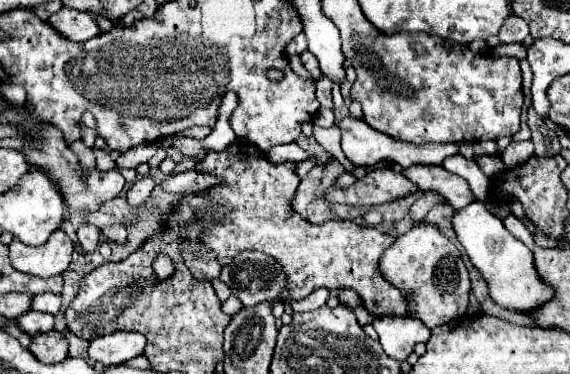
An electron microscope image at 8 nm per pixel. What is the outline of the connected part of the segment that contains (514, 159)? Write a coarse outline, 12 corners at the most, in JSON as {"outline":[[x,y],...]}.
{"outline":[[532,139],[514,141],[502,153],[506,167],[526,163],[534,153]]}

